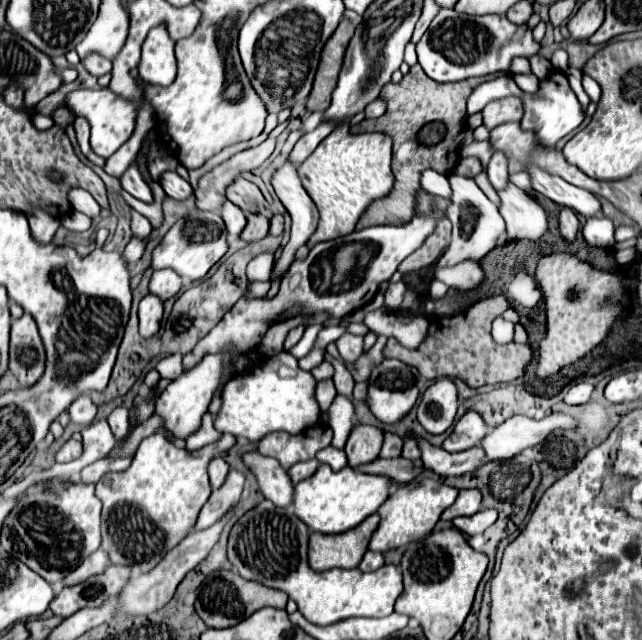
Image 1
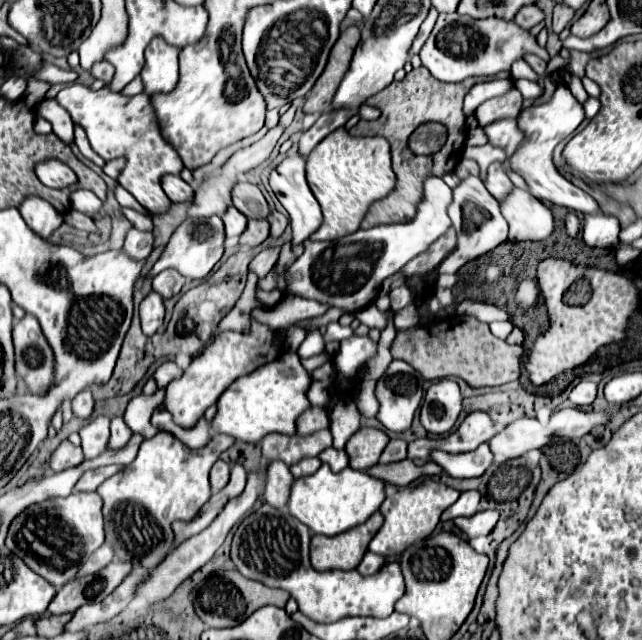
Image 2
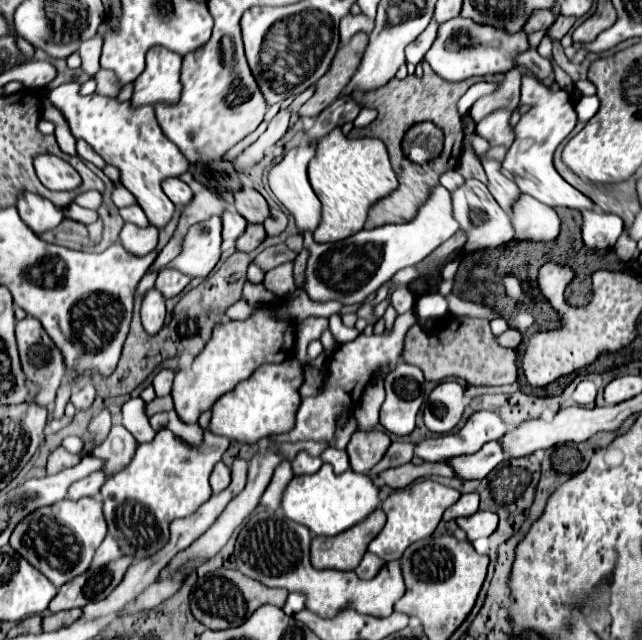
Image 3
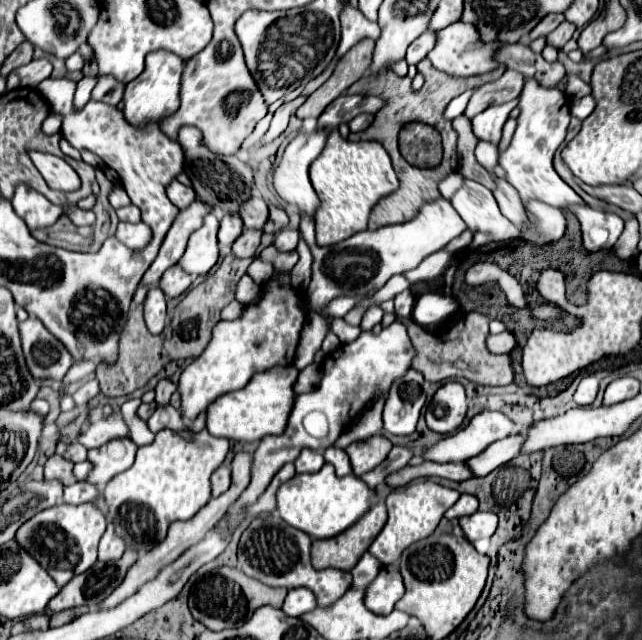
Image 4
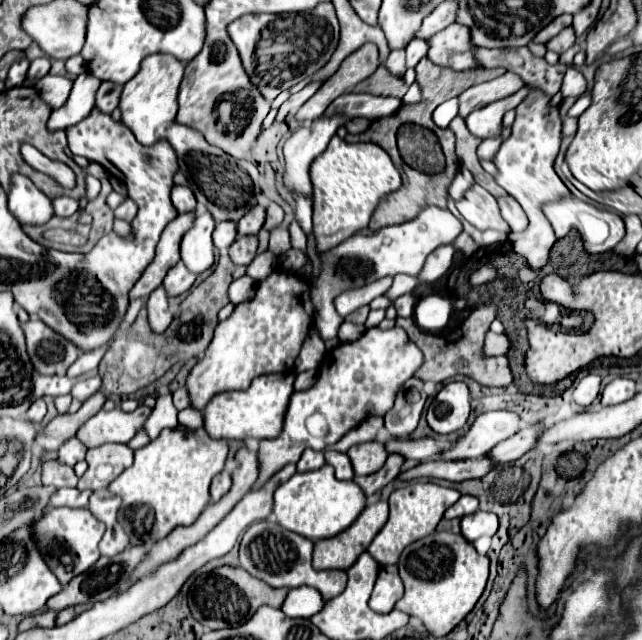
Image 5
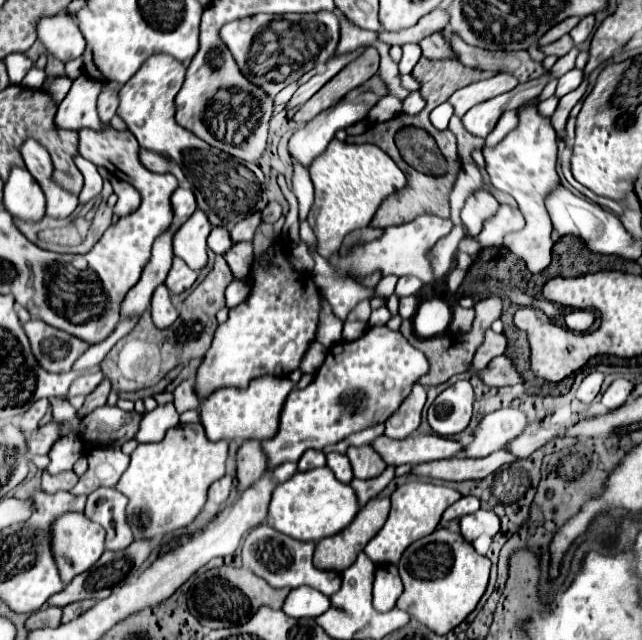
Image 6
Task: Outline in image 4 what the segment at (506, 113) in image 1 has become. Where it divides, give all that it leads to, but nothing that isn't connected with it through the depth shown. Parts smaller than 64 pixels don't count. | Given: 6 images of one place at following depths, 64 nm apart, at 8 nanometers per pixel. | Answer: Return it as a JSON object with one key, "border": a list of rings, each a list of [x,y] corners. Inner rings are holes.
{"border":[[[506,70],[498,80],[482,84],[474,90],[474,94],[470,96],[468,106],[464,110],[464,116],[472,118],[492,104],[502,104],[502,102],[514,100],[520,96],[522,88],[524,88],[524,76],[516,70]]]}

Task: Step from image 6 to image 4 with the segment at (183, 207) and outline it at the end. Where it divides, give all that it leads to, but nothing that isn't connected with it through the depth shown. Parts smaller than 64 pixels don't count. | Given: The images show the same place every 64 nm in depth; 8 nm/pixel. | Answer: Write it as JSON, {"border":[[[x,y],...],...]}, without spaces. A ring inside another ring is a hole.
{"border":[[[172,180],[170,186],[166,188],[166,192],[168,192],[168,198],[172,200],[172,204],[174,204],[178,210],[188,208],[188,206],[196,200],[194,190],[188,188],[188,186],[184,186],[184,184],[180,184],[178,180]]]}

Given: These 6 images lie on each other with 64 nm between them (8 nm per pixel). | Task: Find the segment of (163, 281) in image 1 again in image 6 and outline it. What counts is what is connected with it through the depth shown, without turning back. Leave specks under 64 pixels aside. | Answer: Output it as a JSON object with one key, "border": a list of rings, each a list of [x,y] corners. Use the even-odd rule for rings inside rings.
{"border":[[[174,256],[172,268],[170,268],[168,278],[166,278],[164,284],[168,286],[168,290],[172,294],[182,294],[184,290],[192,288],[192,284],[196,282],[196,278],[198,278],[198,274],[192,268],[188,268],[186,262],[180,262],[180,258]]]}

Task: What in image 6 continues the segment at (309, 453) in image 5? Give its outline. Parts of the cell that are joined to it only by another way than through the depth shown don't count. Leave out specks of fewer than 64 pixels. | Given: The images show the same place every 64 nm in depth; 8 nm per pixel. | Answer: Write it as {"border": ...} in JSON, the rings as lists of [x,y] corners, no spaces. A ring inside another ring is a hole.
{"border":[[[306,450],[298,462],[300,472],[320,468],[320,466],[326,466],[326,454],[322,450]]]}

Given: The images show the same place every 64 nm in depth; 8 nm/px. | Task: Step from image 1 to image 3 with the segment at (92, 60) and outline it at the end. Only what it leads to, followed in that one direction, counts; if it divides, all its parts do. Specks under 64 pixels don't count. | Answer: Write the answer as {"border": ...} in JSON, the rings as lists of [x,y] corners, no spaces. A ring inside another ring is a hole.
{"border":[[[100,70],[94,80],[98,82],[96,86],[96,94],[100,96],[108,96],[108,98],[118,98],[120,90],[122,90],[122,84],[118,82],[116,74],[112,70]]]}

